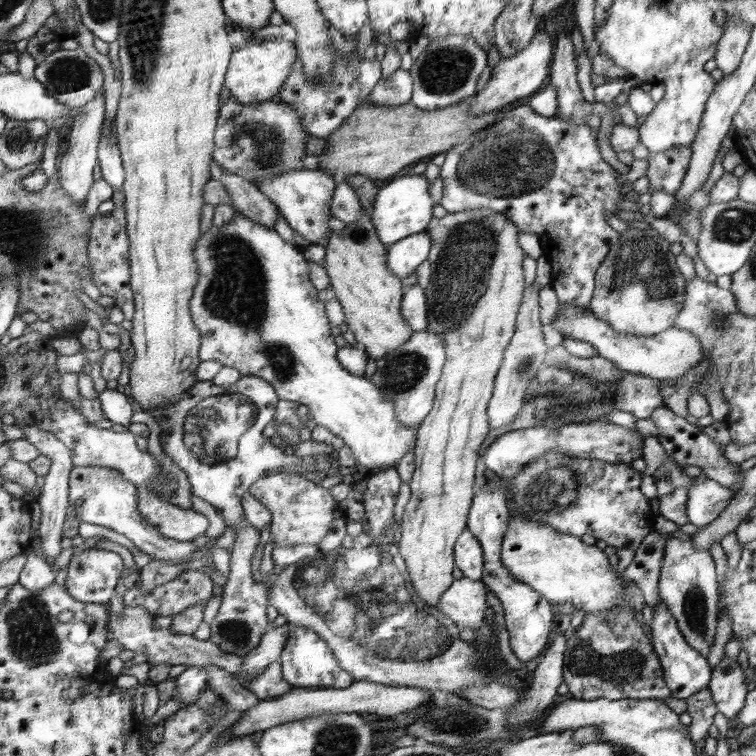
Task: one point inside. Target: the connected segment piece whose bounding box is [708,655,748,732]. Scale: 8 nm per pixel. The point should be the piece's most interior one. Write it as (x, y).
(729, 691)

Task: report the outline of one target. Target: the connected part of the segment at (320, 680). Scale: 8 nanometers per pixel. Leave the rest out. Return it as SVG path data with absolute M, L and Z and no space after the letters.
M290 626L289 638L279 660L284 680L290 682L294 687L340 690L340 688L348 688L355 681L352 674L338 666L336 654L328 644L316 632L310 628L304 628L304 626Z

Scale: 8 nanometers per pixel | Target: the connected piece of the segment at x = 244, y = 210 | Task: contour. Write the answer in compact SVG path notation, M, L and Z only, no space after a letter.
M215 162L212 164L212 178L226 186L232 204L240 213L256 223L275 230L279 210L256 184L221 168Z

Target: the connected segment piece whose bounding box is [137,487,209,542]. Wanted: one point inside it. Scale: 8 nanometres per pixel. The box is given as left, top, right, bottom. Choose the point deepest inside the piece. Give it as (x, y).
(171, 521)

